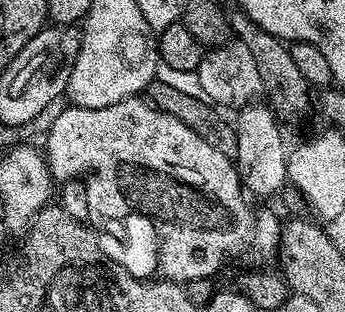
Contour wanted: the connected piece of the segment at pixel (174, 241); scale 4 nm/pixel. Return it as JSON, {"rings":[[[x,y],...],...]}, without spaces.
{"rings":[[[135,97],[116,101],[116,105],[108,105],[104,109],[84,109],[73,105],[66,105],[66,108],[54,119],[54,124],[50,127],[50,132],[46,135],[46,147],[44,146],[46,164],[50,166],[51,176],[55,180],[65,181],[84,177],[86,188],[88,189],[88,209],[91,216],[101,219],[124,218],[132,213],[143,215],[151,220],[155,225],[158,234],[158,267],[157,274],[161,278],[169,279],[171,283],[189,285],[195,279],[210,279],[225,265],[226,259],[243,259],[246,265],[266,265],[275,258],[278,253],[278,236],[280,234],[280,219],[277,219],[270,211],[254,212],[250,208],[251,200],[242,186],[242,177],[236,166],[235,160],[231,156],[220,153],[220,149],[212,149],[200,133],[192,133],[184,121],[180,121],[175,115],[170,115],[162,108],[151,105],[145,98]]]}

